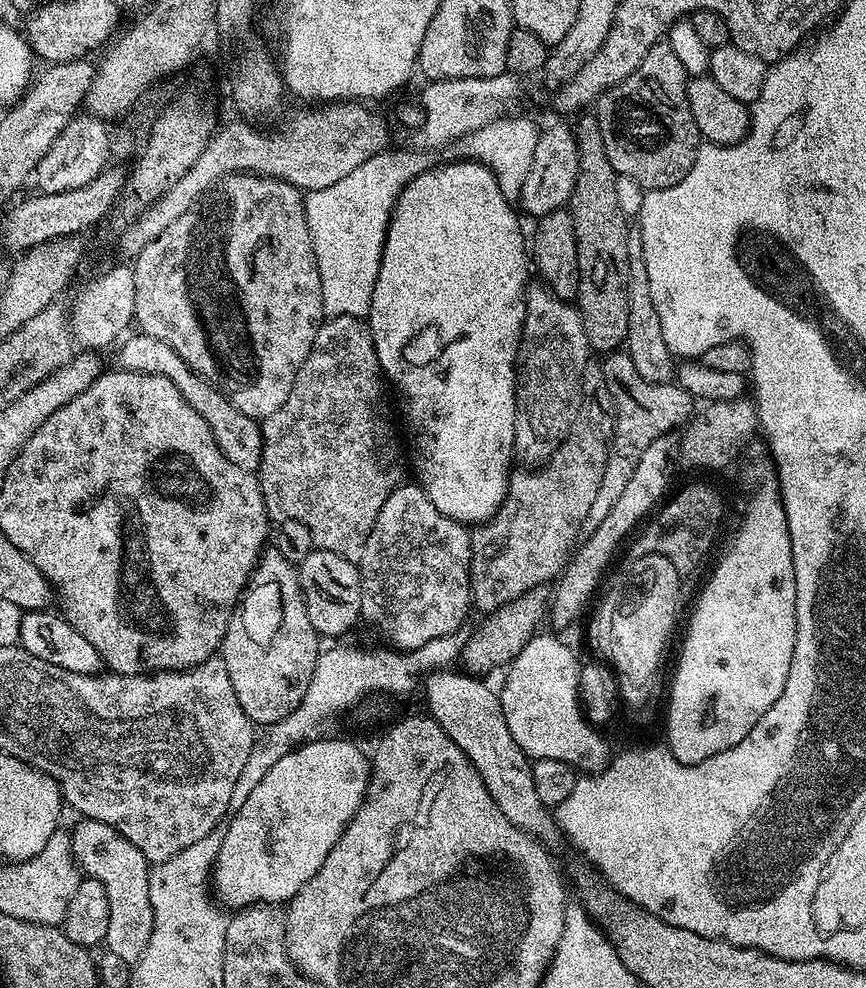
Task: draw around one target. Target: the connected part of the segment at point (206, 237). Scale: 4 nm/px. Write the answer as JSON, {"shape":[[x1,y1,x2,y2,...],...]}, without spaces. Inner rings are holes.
{"shape":[[237,172,212,185,182,218,177,218,154,238,154,242,147,244,134,258,131,265,134,274,134,324,143,335,158,338,166,342,172,350,186,362,191,372,197,372,203,380,209,380,219,388,220,393,226,397,242,414,251,420,263,422,268,419,286,398,290,398,290,390,294,386,294,378,306,362,310,350,314,346,314,338,318,334,321,324,326,317,322,306,322,278,318,274,318,262,314,254,314,246,310,238,310,230,304,213,305,193,278,180,275,176,257,176,250,172]]}

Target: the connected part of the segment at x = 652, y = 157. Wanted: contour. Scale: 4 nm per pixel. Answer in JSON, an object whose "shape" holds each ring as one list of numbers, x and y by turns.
{"shape":[[666,42,656,44,642,58,638,70,630,74,621,84,602,93,594,105,594,115,598,122,598,130,602,130,602,143,606,145,606,158,610,158,610,166,617,176,632,178,645,190,669,188,690,170,696,157,696,151,702,147,702,137,694,122,694,114,690,114,688,101,687,70,678,62,674,50]]}

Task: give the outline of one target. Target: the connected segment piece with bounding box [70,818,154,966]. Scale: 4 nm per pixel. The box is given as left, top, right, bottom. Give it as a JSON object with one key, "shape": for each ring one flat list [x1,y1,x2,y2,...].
{"shape":[[80,818,77,821,77,824,70,828,72,859,85,877,102,882,102,886,106,886,106,898,110,901,110,927,106,929,104,944,107,951,118,954,123,961,133,966,142,958,143,951,150,942,151,932,154,930,154,910,151,909,148,889,150,871,148,859,142,854,142,850,138,850,138,846,134,846,134,842,122,838,122,834,114,830,114,826,106,826,102,822,87,818]]}

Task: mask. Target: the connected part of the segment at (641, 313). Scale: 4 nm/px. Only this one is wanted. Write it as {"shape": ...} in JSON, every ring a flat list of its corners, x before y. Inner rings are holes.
{"shape":[[639,227,628,229,628,305,630,306,630,326,626,326,626,338,623,347,634,367,646,382,667,384,676,375,677,361,672,351,666,346,666,338,662,338,662,322,658,322,658,310,654,310,654,298,650,298,650,286,646,278,646,262,642,254,642,234]]}

